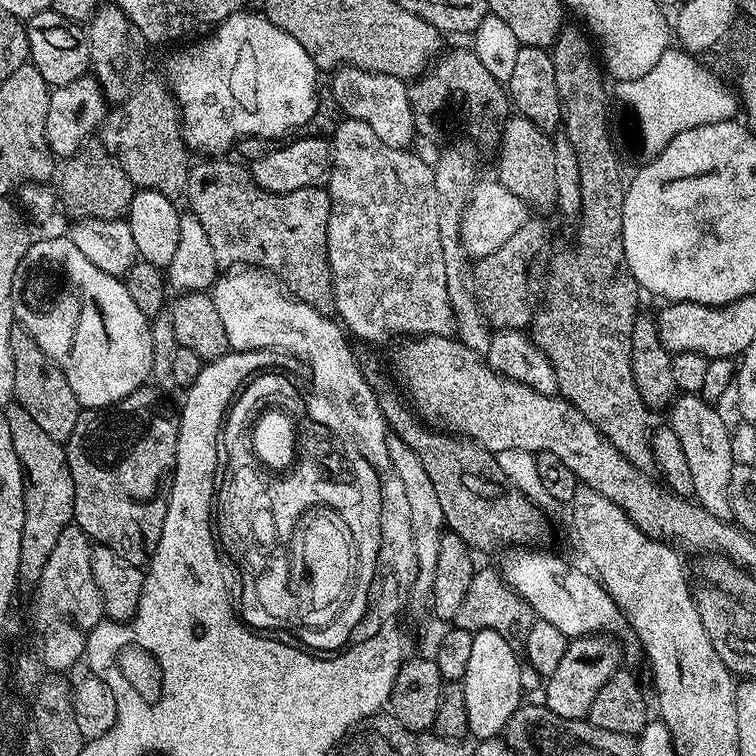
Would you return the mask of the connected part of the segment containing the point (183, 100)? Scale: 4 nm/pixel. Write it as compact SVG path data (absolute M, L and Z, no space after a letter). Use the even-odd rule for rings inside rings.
M241 10L230 14L230 18L226 18L221 24L215 25L207 33L205 40L200 40L197 44L192 44L189 48L184 48L181 52L176 52L168 60L163 75L166 77L166 83L172 89L172 94L176 98L176 103L180 106L180 119L186 137L186 144L189 149L201 148L204 154L224 154L227 148L231 149L236 141L241 140L244 136L259 136L261 138L284 138L295 130L303 129L306 122L310 122L310 118L314 118L314 110L318 99L318 91L316 92L316 75L318 69L314 61L310 58L310 54L306 54L306 50L302 50L295 38L290 38L290 34L286 34L286 30L282 30L278 26L274 26L274 22L270 22L268 17L259 11Z

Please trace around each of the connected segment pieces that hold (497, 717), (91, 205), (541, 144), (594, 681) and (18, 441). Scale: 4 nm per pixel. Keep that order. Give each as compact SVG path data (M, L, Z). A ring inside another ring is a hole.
M478 630L477 632L472 633L472 637L474 638L474 642L472 644L470 659L466 666L466 674L464 675L464 679L462 681L464 686L464 693L466 694L466 722L468 723L468 731L474 737L477 736L477 741L483 742L486 740L494 740L499 737L501 733L507 729L508 723L510 722L510 718L516 713L518 709L520 709L522 703L522 693L524 692L524 688L522 686L522 678L520 677L522 671L522 660L520 664L520 660L516 657L517 649L510 642L506 642L506 638L502 638L502 634L498 634L495 630Z
M85 143L63 161L58 172L58 180L59 176L58 200L62 208L64 206L69 212L69 217L119 220L127 213L134 191L133 182L126 174L126 170L122 170L120 163L108 154L103 144Z
M509 115L502 125L498 141L498 153L500 152L500 157L496 160L495 179L502 186L506 186L506 190L510 190L510 194L514 194L533 209L548 207L551 209L556 202L556 182L554 178L555 149L553 137L549 133L542 131L538 126L534 126L534 122L530 122L522 115Z
M593 634L569 639L566 654L562 654L562 662L554 672L546 677L543 685L543 703L558 718L582 720L587 717L598 690L610 682L610 678L621 667L620 644L612 634Z
M18 403L3 405L6 414L6 426L10 426L10 438L14 442L14 454L18 454L20 465L24 468L24 525L22 526L22 554L20 555L20 574L28 582L34 582L40 576L58 534L73 523L74 514L74 478L70 474L68 453L59 440L44 433L34 417L22 410Z

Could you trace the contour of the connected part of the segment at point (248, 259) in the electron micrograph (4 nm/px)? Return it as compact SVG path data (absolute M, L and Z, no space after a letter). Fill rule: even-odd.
M204 158L201 164L193 163L186 189L187 207L198 218L198 222L202 222L210 238L210 246L214 246L217 265L262 268L287 285L297 300L306 302L306 306L318 310L323 316L332 316L336 310L328 261L328 223L332 199L328 197L327 187L289 192L262 190L262 186L252 180L251 171L243 163L224 159L228 158Z

